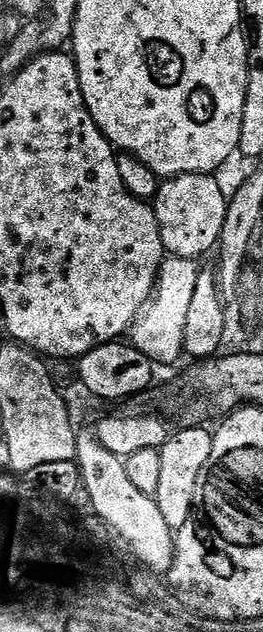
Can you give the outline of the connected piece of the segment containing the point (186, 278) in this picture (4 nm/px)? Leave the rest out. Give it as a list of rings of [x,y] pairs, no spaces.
[[[167,256],[159,268],[155,294],[129,333],[130,343],[156,365],[175,364],[179,359],[184,359],[185,321],[197,287],[200,267],[199,260]]]

